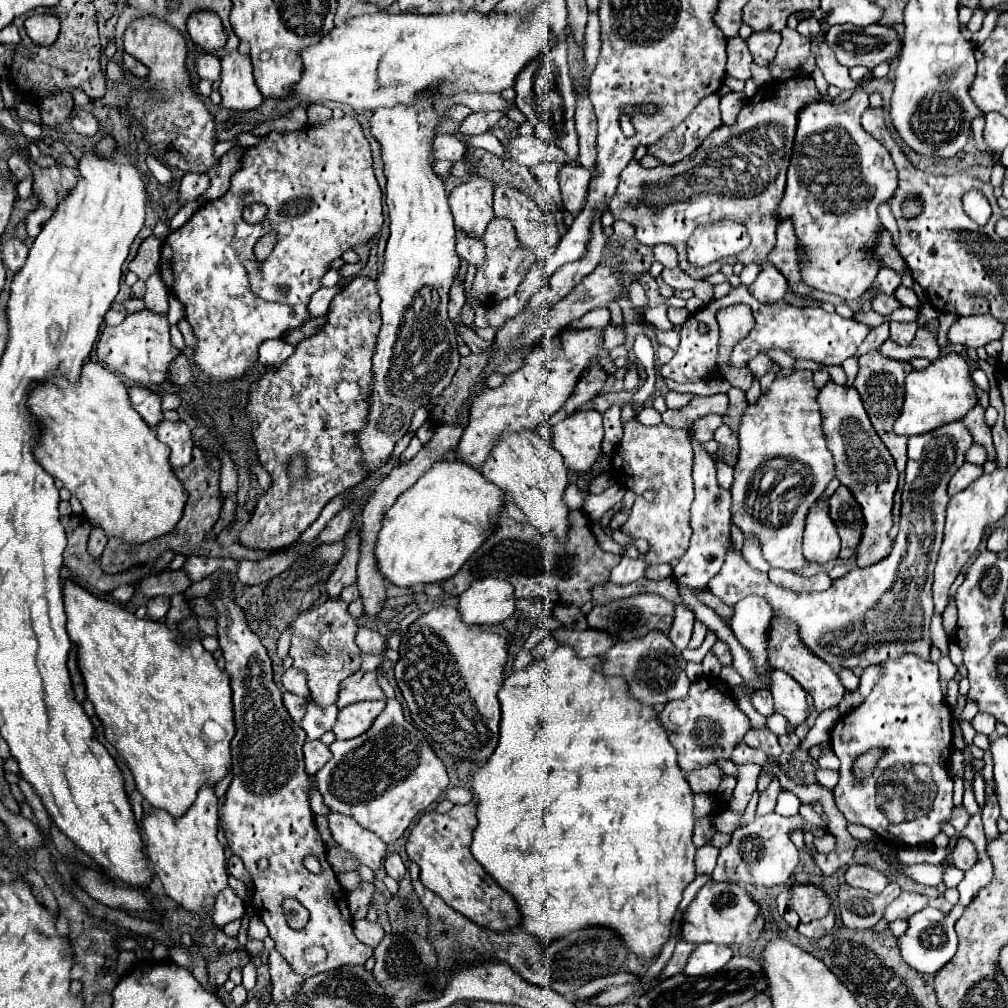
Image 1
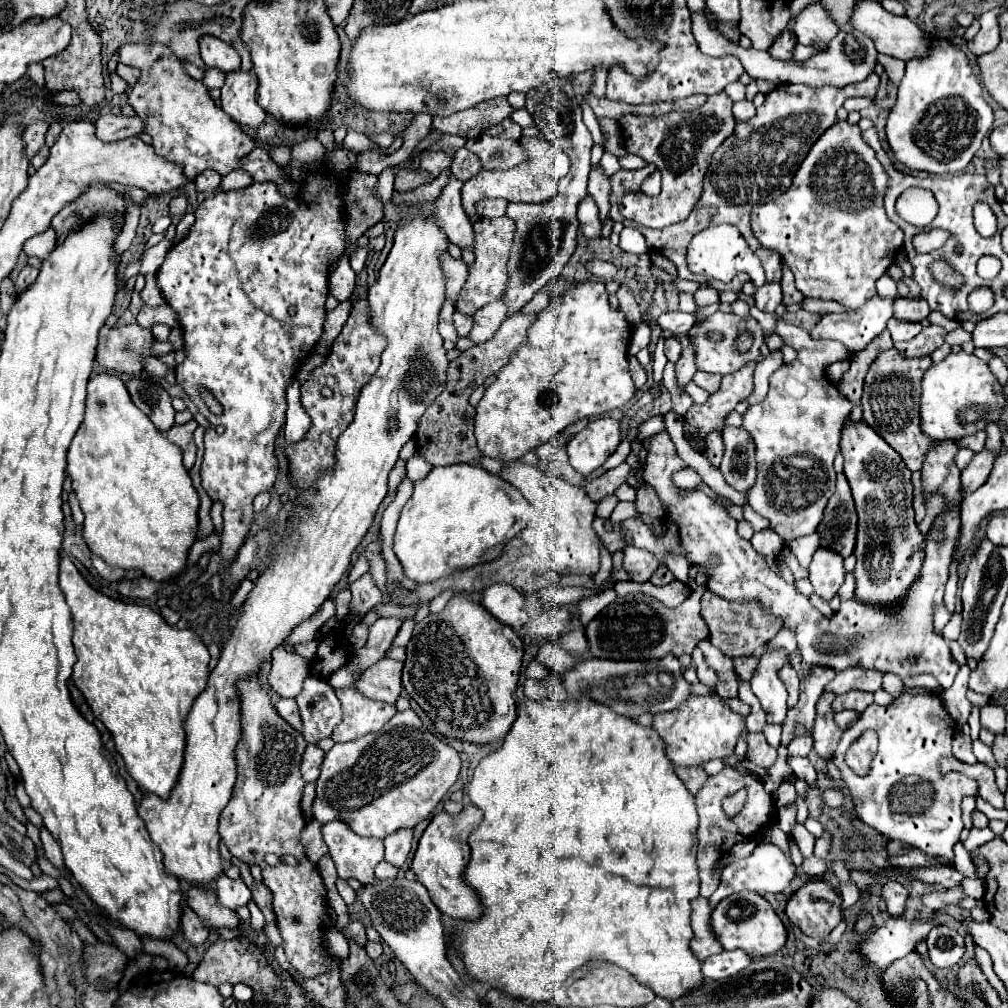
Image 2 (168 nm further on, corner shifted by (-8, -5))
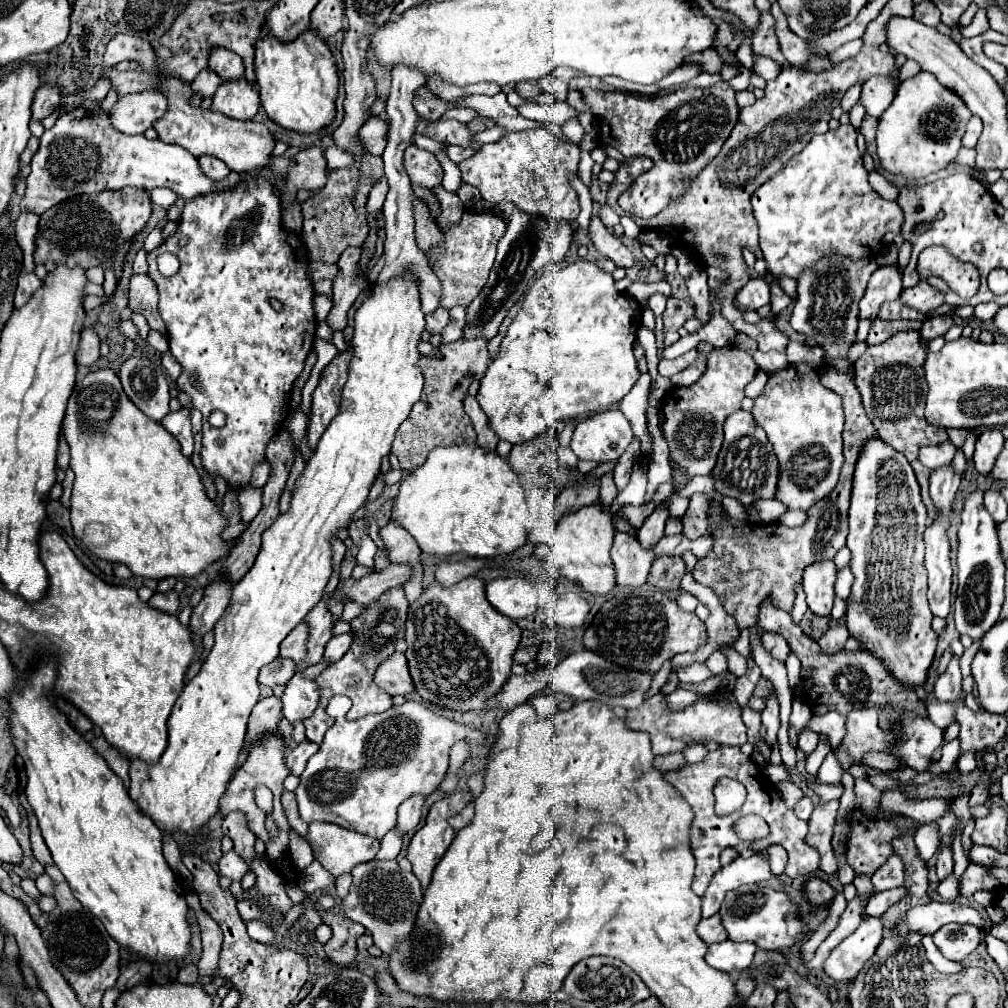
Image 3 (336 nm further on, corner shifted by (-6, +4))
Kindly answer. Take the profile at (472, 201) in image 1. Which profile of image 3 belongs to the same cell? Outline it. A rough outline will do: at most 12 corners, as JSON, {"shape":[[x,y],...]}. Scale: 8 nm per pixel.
{"shape":[[511,132],[459,164],[493,206],[575,220],[579,146]]}

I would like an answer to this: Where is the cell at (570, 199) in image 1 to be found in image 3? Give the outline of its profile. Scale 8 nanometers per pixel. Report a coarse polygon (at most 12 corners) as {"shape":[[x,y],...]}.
{"shape":[[591,216],[587,236],[595,250],[627,268],[631,252],[599,220]]}

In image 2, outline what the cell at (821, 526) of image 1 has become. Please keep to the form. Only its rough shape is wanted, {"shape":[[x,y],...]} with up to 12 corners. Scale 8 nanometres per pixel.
{"shape":[[815,551],[813,593],[831,601],[843,585],[843,557]]}

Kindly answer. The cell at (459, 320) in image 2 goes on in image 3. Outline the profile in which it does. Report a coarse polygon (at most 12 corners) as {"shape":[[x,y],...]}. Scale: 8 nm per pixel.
{"shape":[[437,308],[427,316],[427,330],[441,334],[449,324],[449,310]]}

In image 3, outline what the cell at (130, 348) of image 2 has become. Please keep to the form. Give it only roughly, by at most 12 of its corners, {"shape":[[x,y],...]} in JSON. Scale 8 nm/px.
{"shape":[[93,328],[81,332],[77,364],[99,360],[99,336]]}

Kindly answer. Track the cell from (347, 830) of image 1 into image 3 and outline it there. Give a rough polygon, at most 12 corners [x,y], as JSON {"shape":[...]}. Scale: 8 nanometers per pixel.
{"shape":[[331,822],[309,824],[333,876],[373,860],[379,840]]}

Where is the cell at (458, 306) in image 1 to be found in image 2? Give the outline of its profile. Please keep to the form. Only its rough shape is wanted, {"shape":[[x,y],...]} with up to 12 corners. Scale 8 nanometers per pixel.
{"shape":[[441,253],[445,297],[455,303],[467,281],[467,265]]}

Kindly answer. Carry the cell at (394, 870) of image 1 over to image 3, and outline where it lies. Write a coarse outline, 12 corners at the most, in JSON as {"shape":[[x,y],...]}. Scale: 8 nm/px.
{"shape":[[425,798],[401,804],[395,830],[405,836],[419,824]]}

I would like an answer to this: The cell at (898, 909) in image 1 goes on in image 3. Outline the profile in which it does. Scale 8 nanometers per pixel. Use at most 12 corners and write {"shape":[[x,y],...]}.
{"shape":[[969,864],[959,880],[959,896],[995,890],[999,880],[985,866]]}

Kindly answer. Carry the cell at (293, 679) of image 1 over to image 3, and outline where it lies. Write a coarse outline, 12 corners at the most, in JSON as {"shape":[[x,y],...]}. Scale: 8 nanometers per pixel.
{"shape":[[275,658],[259,672],[259,684],[285,686],[295,662]]}

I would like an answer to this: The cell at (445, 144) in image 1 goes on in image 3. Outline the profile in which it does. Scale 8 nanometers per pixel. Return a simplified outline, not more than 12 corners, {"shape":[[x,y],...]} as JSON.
{"shape":[[415,144],[405,150],[405,170],[413,184],[429,190],[443,180],[431,152]]}

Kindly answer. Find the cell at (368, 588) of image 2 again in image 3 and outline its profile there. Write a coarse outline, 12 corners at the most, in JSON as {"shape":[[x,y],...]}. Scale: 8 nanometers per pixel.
{"shape":[[363,536],[357,564],[373,572],[373,556],[377,552],[375,542]]}

